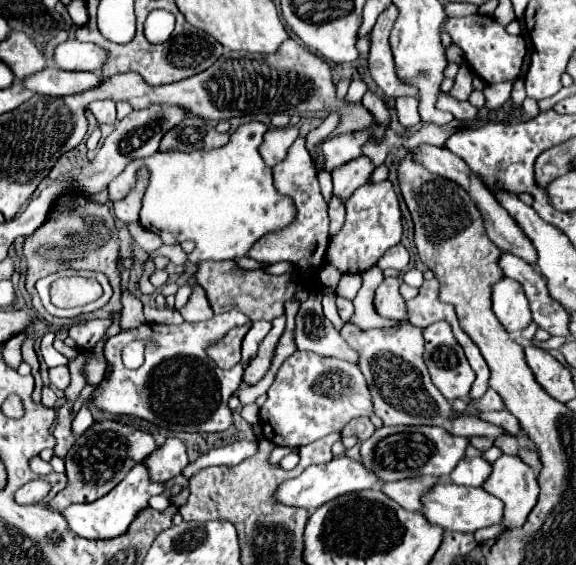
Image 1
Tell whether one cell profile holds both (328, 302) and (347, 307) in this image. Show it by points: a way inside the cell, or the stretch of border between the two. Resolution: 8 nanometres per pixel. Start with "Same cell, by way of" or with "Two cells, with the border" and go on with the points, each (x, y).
Two cells, with the border (336, 295), (336, 305), (338, 308), (338, 312), (341, 319), (344, 322)

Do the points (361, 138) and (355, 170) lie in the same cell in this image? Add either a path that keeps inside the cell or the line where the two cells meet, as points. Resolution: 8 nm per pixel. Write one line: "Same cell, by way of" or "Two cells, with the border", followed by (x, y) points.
Two cells, with the border (331, 172), (334, 169), (339, 168), (340, 165), (348, 164), (348, 161), (356, 160), (358, 157), (360, 157), (360, 155), (363, 154)

